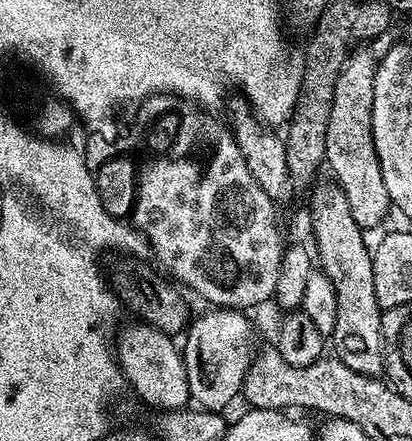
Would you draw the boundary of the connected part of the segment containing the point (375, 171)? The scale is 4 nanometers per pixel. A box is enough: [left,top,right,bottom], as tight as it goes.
[324,49,392,229]

